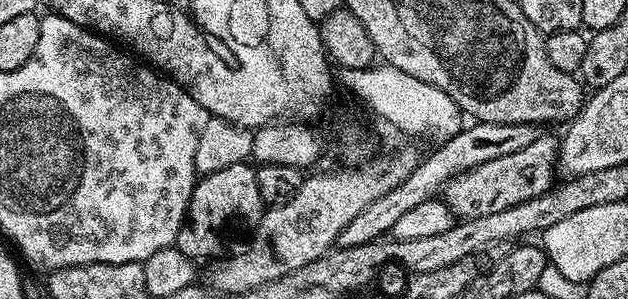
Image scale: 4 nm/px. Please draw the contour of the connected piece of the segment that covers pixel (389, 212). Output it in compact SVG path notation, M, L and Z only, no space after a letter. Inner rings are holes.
M493 122L468 123L460 132L448 136L429 156L424 155L419 165L401 182L398 188L389 190L381 198L377 198L345 230L341 230L338 247L348 248L358 244L368 244L374 240L386 237L396 226L397 220L404 217L409 210L425 202L436 199L446 189L447 183L484 162L493 162L493 158L501 158L504 154L513 154L522 147L529 146L540 136L540 129L531 124L494 124Z

